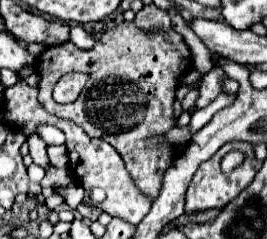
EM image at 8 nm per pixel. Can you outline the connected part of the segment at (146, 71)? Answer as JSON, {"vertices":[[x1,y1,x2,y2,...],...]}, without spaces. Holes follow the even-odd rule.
{"vertices":[[122,22,102,32,90,50,64,42,42,52,36,60,36,70,42,76,38,100,46,112,72,120,88,136,112,144,120,152,136,186,154,200,156,192,160,192,160,176,164,176,164,168,174,160,172,144,164,140,164,134,176,126,174,92,188,64,192,64,192,54,178,32,148,32,132,22],[68,72,86,72,90,76,86,92,72,104,58,104,52,98,52,90]]}

